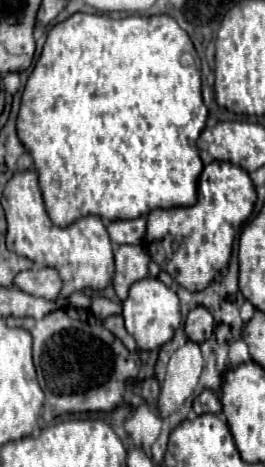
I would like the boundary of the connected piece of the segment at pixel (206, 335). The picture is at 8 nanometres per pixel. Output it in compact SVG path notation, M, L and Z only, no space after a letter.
M196 307L188 313L186 317L186 323L184 323L184 331L188 335L190 341L196 341L196 343L202 343L206 339L210 339L212 331L214 331L214 319L212 319L212 313L204 307Z

